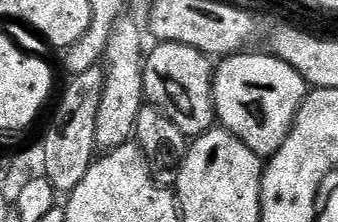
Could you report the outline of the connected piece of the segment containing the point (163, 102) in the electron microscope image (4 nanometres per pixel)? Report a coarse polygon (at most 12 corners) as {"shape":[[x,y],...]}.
{"shape":[[160,42],[143,64],[145,100],[186,137],[214,128],[215,65]]}

